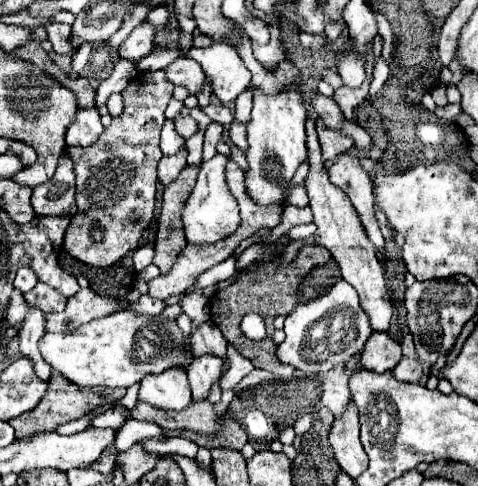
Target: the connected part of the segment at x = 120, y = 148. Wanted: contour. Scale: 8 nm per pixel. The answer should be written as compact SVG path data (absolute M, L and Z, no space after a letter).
M162 70L138 74L122 92L122 114L112 118L112 124L104 128L98 142L86 148L66 148L74 162L78 202L78 214L70 220L64 236L64 250L72 258L96 268L106 268L138 248L140 236L154 214L156 166L162 158L158 144L172 90L174 84L166 80L166 72Z

